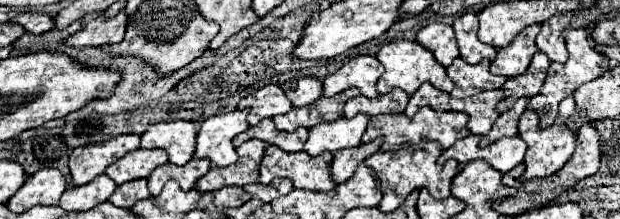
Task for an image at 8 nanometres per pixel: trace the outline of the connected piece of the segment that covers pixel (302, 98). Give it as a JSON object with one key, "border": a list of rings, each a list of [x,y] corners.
{"border":[[[293,77],[283,83],[283,91],[293,107],[305,107],[323,95],[323,83],[317,77]]]}

